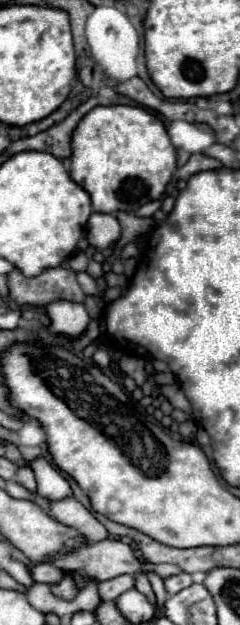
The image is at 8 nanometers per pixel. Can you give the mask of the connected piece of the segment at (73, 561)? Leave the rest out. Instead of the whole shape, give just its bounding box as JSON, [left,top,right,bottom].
[50,538,182,580]

